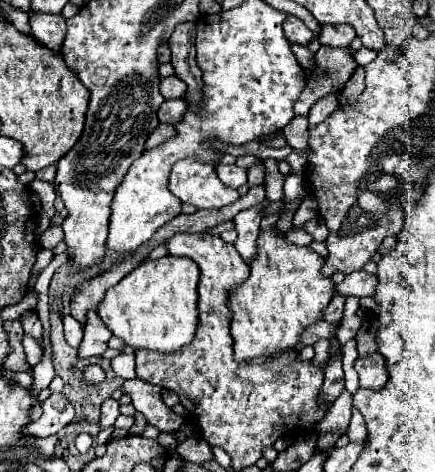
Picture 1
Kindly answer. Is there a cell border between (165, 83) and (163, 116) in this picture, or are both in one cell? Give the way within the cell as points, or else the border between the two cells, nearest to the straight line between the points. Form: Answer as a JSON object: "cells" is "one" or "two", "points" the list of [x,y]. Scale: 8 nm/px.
{"cells":"two","points":[[165,99],[171,100],[174,98],[178,99],[185,97]]}

